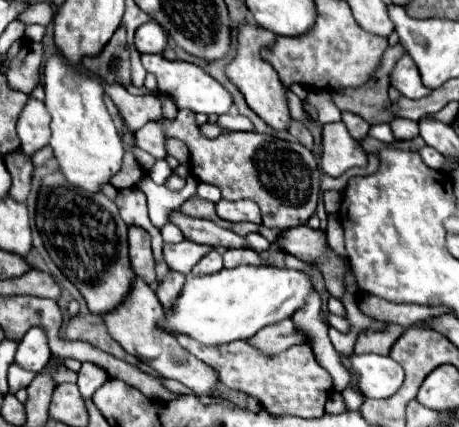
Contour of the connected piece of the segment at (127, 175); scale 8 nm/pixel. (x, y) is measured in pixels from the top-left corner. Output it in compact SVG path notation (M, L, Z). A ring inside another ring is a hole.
M125 156L123 160L123 168L117 176L113 176L113 186L117 190L123 190L123 188L133 188L137 186L137 182L145 176L147 172L141 168L141 164L135 160L135 156Z

